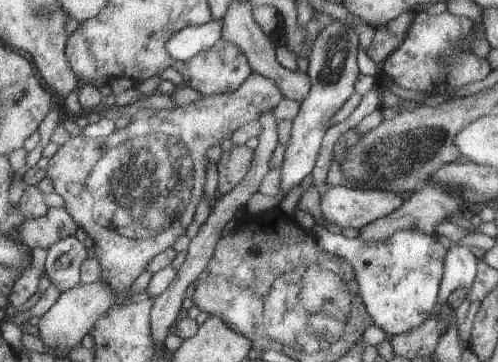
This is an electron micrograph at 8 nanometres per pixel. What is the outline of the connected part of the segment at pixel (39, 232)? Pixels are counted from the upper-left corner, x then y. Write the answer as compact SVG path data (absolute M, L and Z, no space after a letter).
M64 207L50 208L43 217L27 218L20 225L16 237L31 250L35 247L48 250L54 243L75 236L77 229L79 226Z

